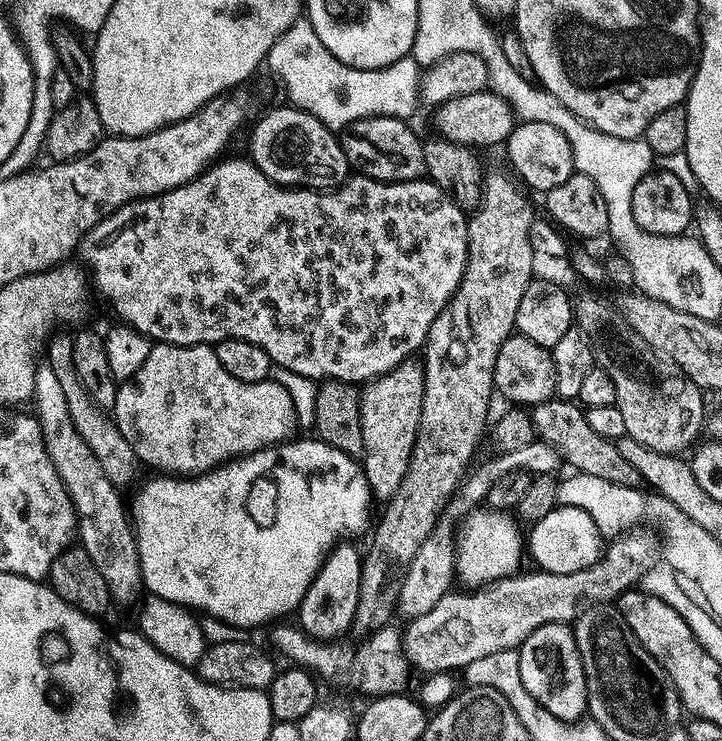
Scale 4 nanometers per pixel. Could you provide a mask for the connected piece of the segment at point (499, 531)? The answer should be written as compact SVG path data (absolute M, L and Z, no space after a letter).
M473 507L472 513L464 520L460 533L456 536L456 556L454 555L454 574L469 589L482 589L496 581L517 575L521 571L520 559L524 556L524 540L520 528L507 516L507 511L495 507Z

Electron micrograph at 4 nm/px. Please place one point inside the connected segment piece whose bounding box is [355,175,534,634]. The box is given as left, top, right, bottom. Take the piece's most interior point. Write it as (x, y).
(463, 342)

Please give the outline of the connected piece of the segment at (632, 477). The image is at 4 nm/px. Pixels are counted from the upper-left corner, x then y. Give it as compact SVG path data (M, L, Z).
M553 398L547 404L535 405L532 415L535 435L541 441L558 449L563 459L566 458L573 464L576 472L594 474L594 478L606 478L606 482L622 486L641 487L642 479L638 470L622 458L611 439L594 432L593 427L587 422L585 409L579 403L568 398Z

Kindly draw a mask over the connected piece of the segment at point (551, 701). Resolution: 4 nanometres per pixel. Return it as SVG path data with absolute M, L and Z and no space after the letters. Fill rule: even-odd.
M567 623L543 625L518 648L522 684L554 718L577 721L587 713L586 674L578 654L576 633Z

